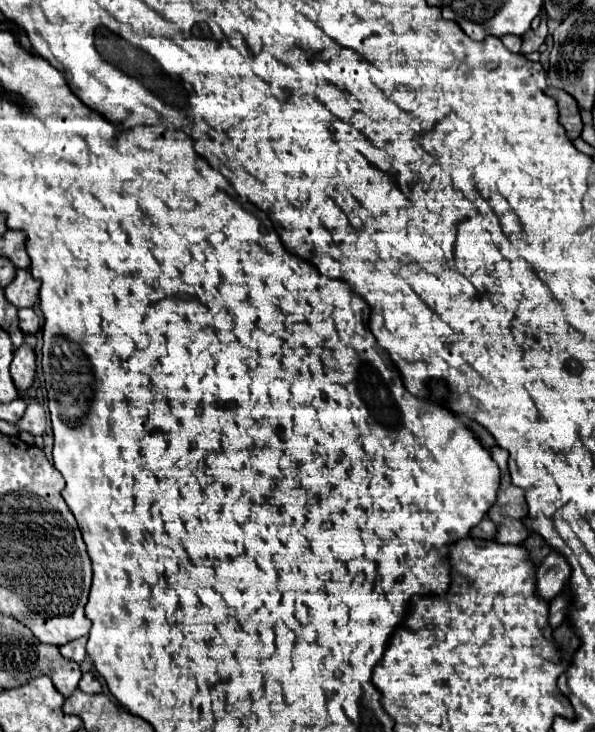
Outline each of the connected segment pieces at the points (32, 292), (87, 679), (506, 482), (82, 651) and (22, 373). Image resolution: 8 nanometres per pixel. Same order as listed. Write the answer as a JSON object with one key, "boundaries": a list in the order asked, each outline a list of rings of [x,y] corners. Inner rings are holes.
{"boundaries":[[[[18,269],[14,281],[4,289],[6,299],[16,307],[34,307],[38,301],[40,281],[32,279],[32,273],[26,269]]],[[[92,673],[82,675],[78,687],[80,687],[84,693],[102,693],[102,685],[100,685],[100,681],[98,681]]],[[[492,447],[492,459],[500,469],[500,489],[498,499],[492,505],[488,517],[498,525],[498,543],[516,543],[522,545],[530,535],[528,527],[522,523],[526,517],[526,503],[522,497],[522,489],[514,487],[508,475],[508,453],[502,447]]],[[[80,637],[80,639],[64,645],[62,647],[62,655],[72,659],[72,661],[76,661],[76,663],[82,663],[84,657],[86,657],[86,641],[88,641],[86,637]]],[[[28,345],[16,349],[14,361],[10,365],[10,373],[18,391],[28,391],[32,387],[36,375],[36,357]]]]}

